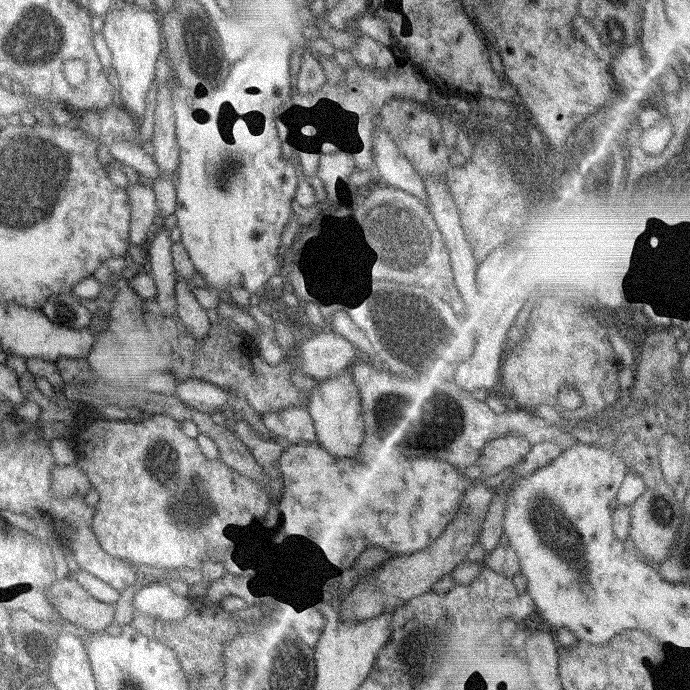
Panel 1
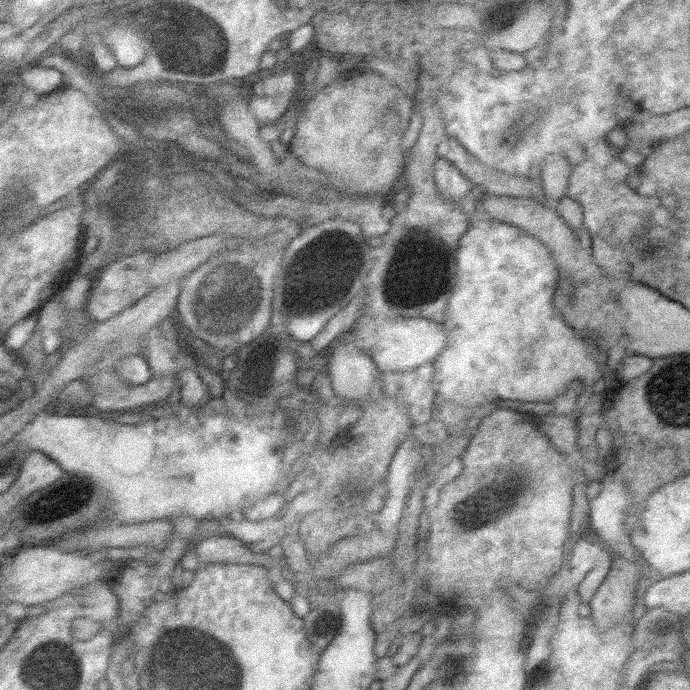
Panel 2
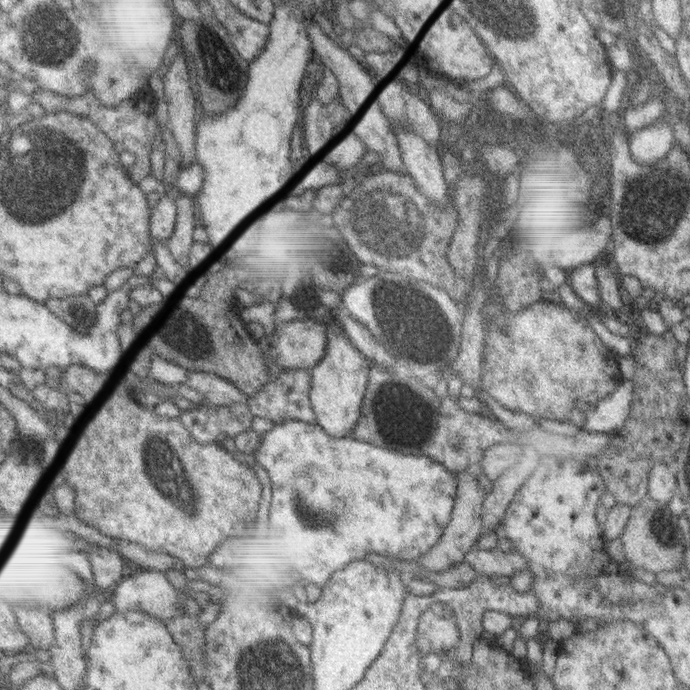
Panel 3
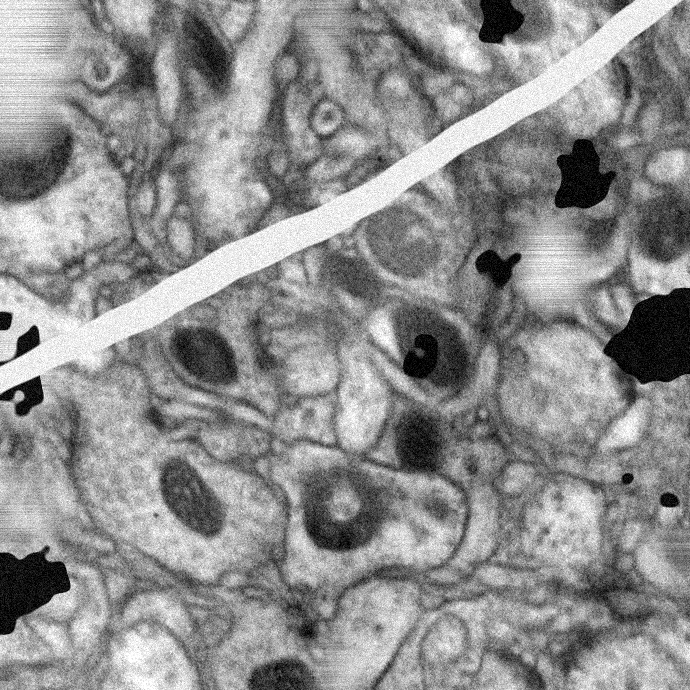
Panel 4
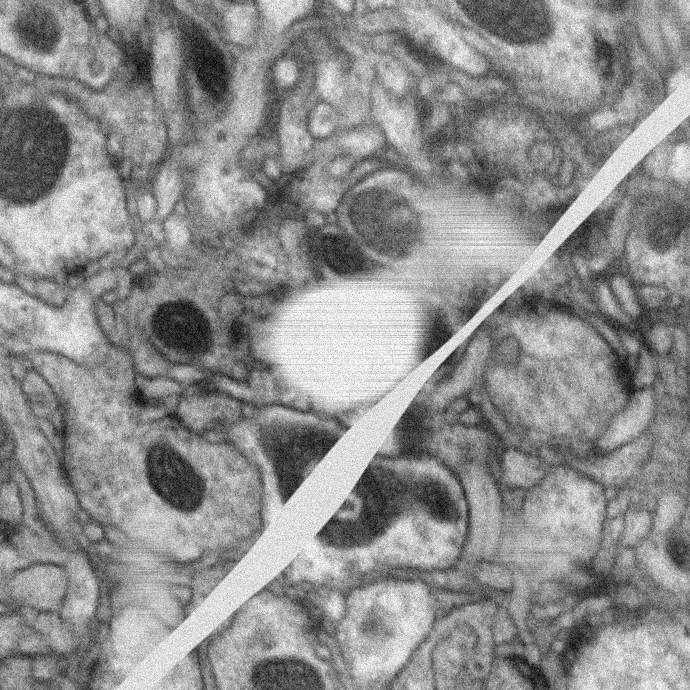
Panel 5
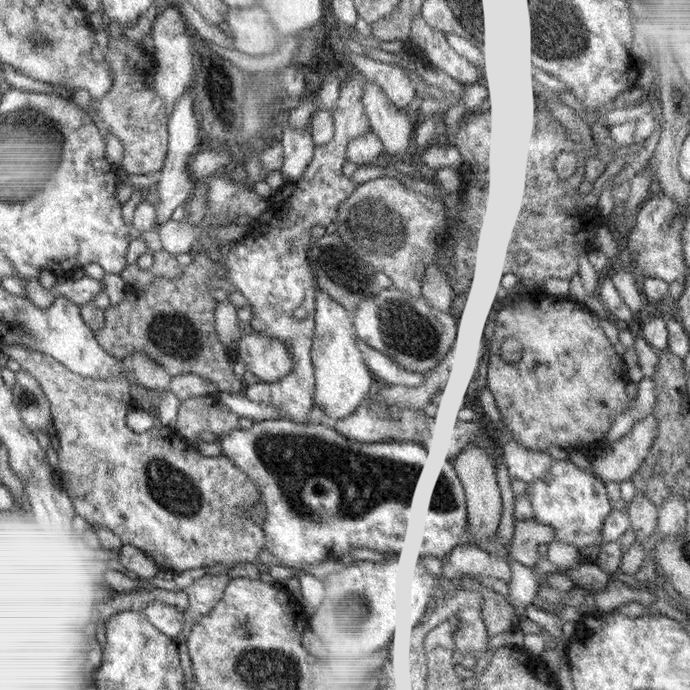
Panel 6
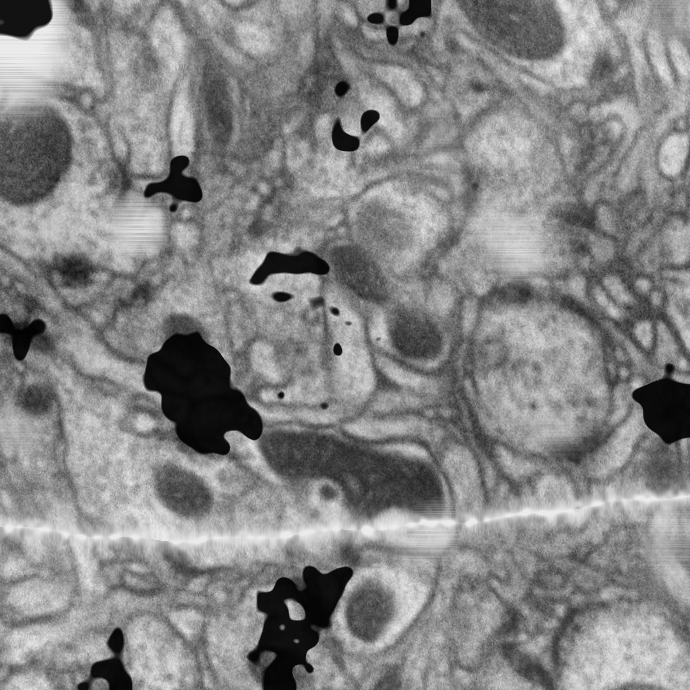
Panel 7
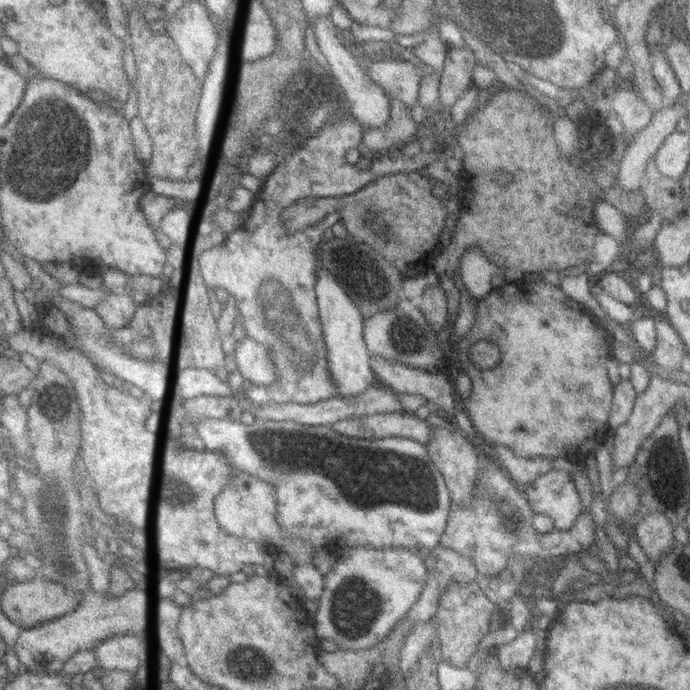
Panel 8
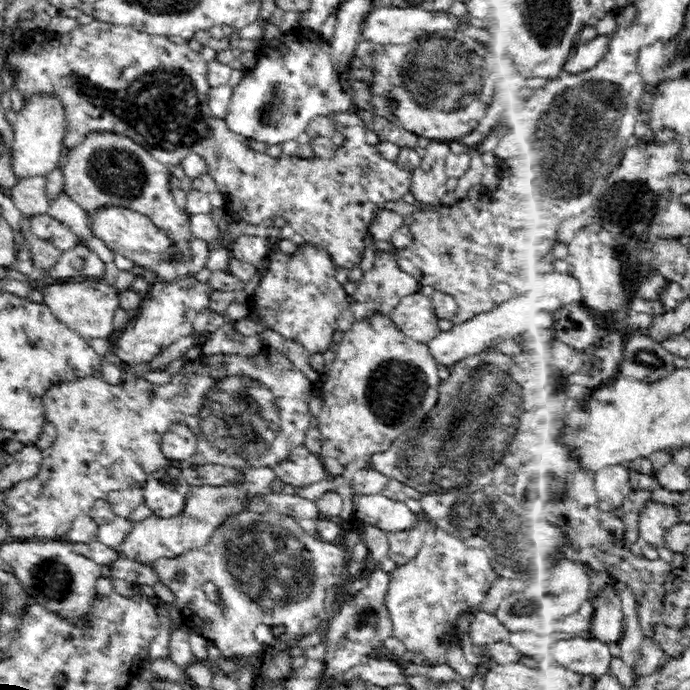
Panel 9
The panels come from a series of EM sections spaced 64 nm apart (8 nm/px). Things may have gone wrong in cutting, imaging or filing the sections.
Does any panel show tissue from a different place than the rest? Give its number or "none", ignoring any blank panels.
9

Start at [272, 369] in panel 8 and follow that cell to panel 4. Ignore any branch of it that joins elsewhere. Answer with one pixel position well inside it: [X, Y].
[313, 371]

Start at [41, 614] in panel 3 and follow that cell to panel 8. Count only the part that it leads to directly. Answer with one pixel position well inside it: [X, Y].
[126, 653]

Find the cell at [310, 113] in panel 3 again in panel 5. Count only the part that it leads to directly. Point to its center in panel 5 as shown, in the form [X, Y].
[297, 144]

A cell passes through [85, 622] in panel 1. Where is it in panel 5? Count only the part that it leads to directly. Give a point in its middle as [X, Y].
[43, 586]

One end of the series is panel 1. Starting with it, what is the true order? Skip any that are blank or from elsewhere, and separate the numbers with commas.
1, 2, 3, 4, 5, 6, 7, 8

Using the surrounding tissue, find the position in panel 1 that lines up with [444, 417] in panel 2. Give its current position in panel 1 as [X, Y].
[263, 445]

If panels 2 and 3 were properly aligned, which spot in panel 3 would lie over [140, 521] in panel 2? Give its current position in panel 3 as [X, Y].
[193, 137]

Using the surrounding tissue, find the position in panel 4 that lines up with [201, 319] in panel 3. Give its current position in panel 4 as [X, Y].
[223, 343]

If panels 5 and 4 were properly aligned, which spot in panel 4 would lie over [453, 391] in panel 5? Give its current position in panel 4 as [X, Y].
[461, 407]

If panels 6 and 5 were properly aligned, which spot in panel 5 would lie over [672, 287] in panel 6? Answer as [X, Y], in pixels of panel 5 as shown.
[672, 292]

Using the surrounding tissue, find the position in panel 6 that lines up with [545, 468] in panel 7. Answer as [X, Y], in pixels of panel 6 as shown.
[560, 469]

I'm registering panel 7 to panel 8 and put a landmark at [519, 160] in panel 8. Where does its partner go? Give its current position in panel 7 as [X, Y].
[521, 161]

